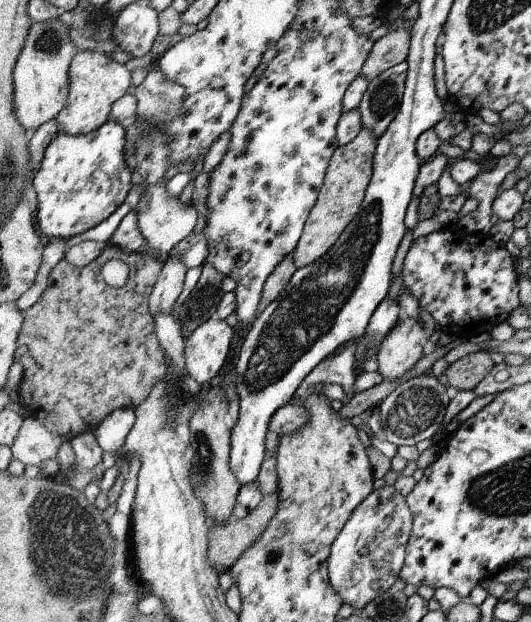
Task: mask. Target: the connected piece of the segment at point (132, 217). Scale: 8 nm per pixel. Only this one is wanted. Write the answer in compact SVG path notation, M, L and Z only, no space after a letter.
M136 208L134 210L132 209L121 220L110 240L110 244L125 249L126 251L137 253L138 255L151 254L151 256L153 256L151 246L141 234L136 215Z

